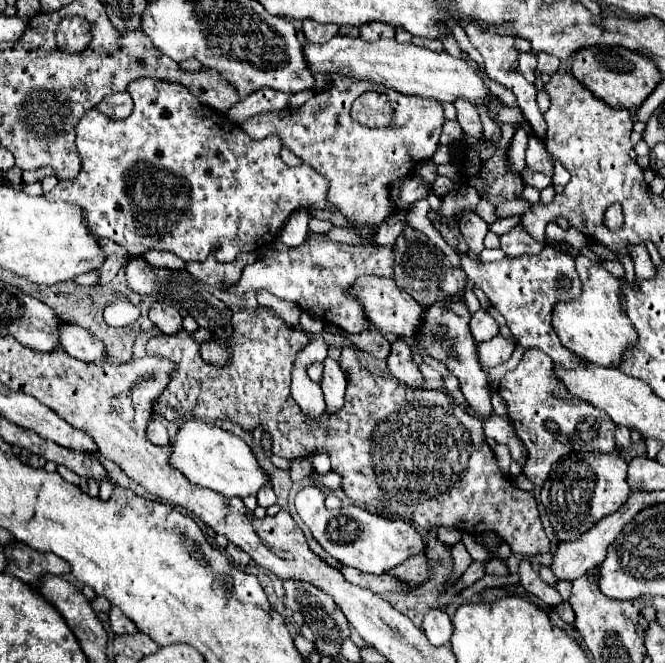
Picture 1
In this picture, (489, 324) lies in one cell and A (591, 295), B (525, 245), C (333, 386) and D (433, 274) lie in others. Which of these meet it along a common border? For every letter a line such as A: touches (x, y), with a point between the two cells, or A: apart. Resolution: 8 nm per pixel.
A: apart
B: apart
C: apart
D: apart

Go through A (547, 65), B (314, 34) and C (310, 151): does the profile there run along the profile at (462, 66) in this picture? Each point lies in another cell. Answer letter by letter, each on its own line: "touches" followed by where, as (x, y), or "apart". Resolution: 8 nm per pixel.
A: apart
B: touches (321, 43)
C: touches (385, 86)

